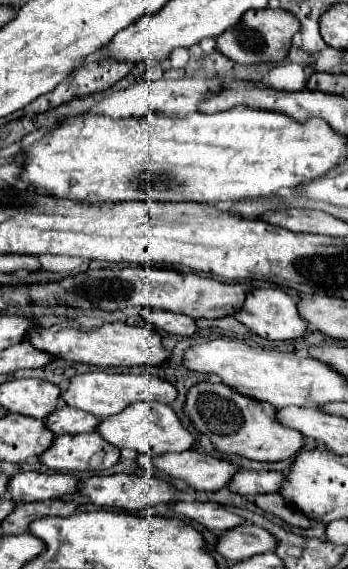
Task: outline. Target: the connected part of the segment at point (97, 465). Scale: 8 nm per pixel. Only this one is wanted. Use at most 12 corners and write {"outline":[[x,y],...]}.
{"outline":[[99,432],[55,436],[39,460],[53,472],[101,472],[119,448]]}

